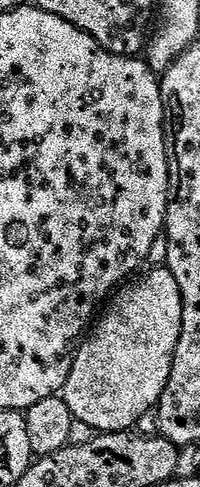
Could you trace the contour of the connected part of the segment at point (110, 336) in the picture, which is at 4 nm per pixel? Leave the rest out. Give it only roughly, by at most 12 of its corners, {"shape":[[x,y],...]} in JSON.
{"shape":[[167,267],[125,284],[72,358],[63,399],[127,433],[170,379],[182,327]]}

